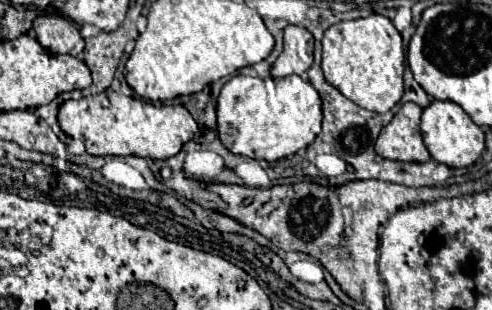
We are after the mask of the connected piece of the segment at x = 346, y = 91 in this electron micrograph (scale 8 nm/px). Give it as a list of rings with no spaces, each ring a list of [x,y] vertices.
[[[381,14],[337,22],[325,30],[322,38],[321,68],[325,80],[343,96],[371,112],[389,112],[403,96],[405,50],[393,22]]]

